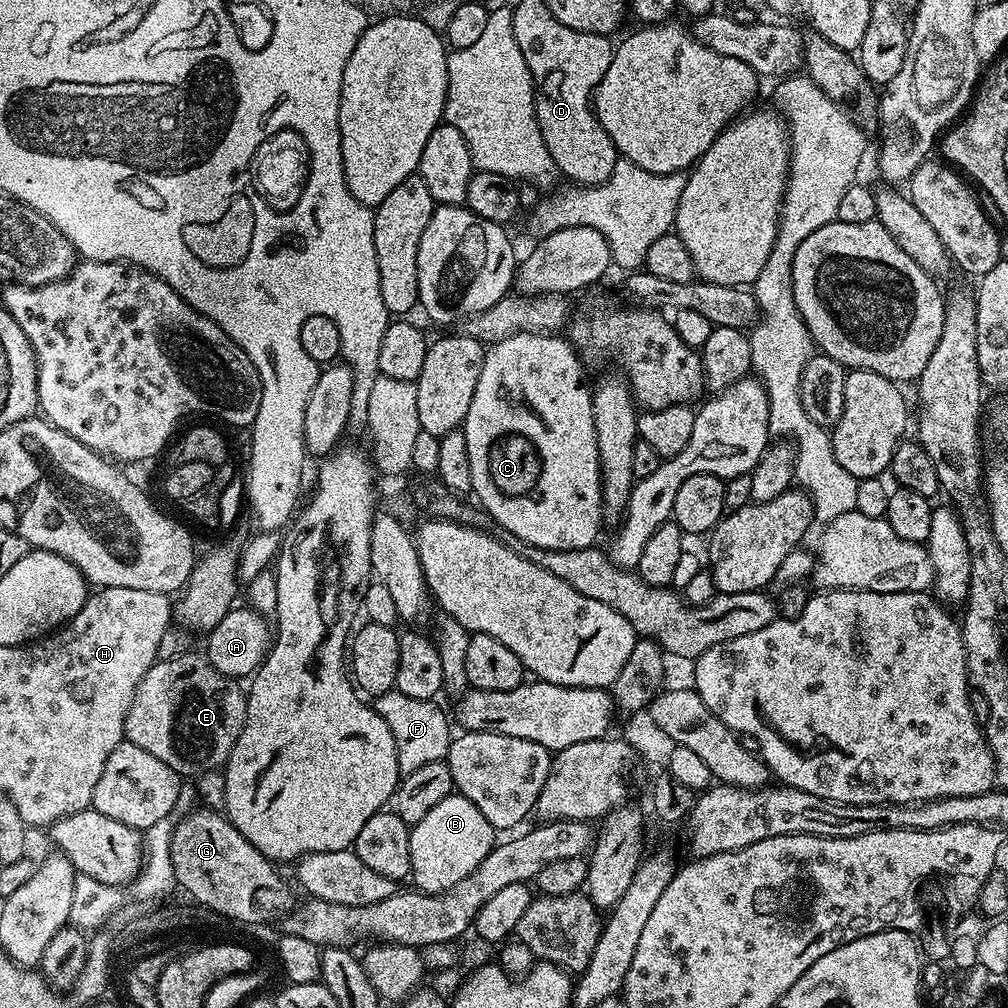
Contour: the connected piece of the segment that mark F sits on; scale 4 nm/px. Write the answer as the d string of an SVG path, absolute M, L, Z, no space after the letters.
M396 689L375 699L374 707L380 717L390 727L398 750L401 775L413 773L428 762L445 759L451 744L452 730L447 716L436 704L437 701L407 697Z

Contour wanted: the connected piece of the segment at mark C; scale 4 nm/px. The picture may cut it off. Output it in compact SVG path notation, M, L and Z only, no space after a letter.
M518 332L508 337L505 340L498 341L491 345L485 351L484 361L482 362L482 374L478 374L478 386L474 386L474 398L470 402L470 410L466 410L466 418L462 425L462 431L466 438L466 450L470 453L470 478L472 479L472 492L474 496L480 499L479 507L492 515L492 520L500 528L505 528L512 536L517 536L521 540L521 545L529 548L549 548L555 552L565 552L566 550L582 550L583 548L591 548L597 543L596 535L600 532L600 524L604 520L604 507L602 506L602 482L600 481L600 455L598 454L598 434L594 426L594 410L592 409L592 393L589 385L584 385L584 372L586 373L585 365L582 363L579 356L576 355L576 349L568 343L567 339L560 334L545 334L542 332L526 333Z

